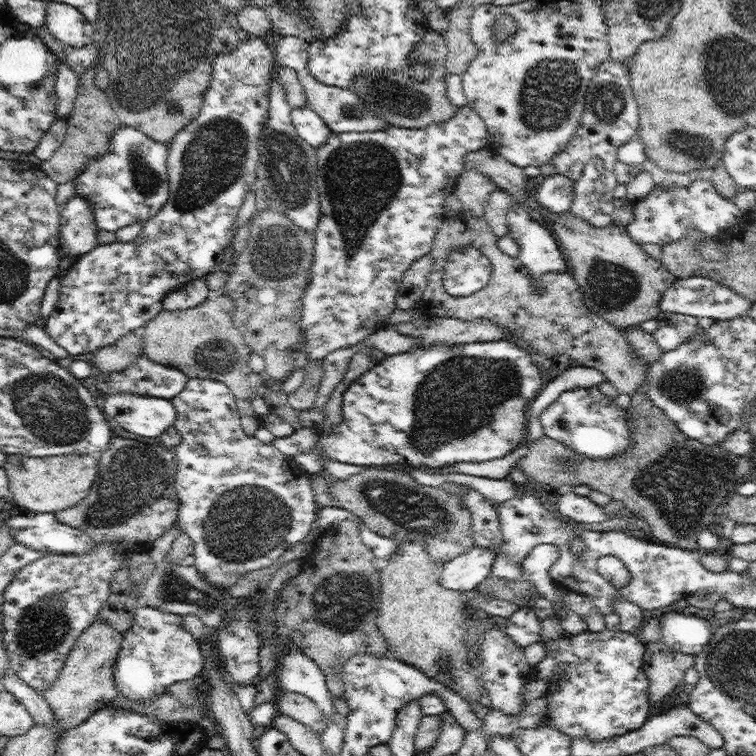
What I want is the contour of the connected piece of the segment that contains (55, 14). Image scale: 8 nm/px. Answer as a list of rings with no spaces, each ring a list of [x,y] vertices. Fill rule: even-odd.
[[[47,1],[44,26],[64,45],[81,47],[94,42],[91,22],[75,7]]]

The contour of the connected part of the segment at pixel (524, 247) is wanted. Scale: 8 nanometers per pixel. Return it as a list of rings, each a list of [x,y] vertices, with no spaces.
[[[512,204],[506,213],[509,234],[520,247],[518,257],[536,277],[547,272],[566,272],[567,260],[554,234],[522,205]]]

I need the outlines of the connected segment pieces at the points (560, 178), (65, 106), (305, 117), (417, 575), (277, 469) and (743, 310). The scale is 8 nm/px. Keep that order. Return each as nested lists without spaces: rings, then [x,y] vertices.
[[[553,174],[540,179],[537,183],[536,200],[546,211],[560,215],[572,206],[573,182],[563,174]]]
[[[57,57],[58,68],[55,84],[55,92],[57,99],[57,117],[67,118],[74,109],[76,102],[78,76],[67,63],[62,62],[62,57]]]
[[[307,105],[292,109],[291,121],[296,134],[316,150],[326,144],[331,134],[322,118]]]
[[[398,542],[396,553],[379,564],[378,629],[386,639],[389,652],[398,659],[419,668],[463,699],[479,702],[480,672],[470,664],[465,643],[464,610],[469,606],[461,599],[462,592],[440,585],[443,570],[444,565],[432,561],[424,543]]]
[[[191,378],[187,382],[186,388],[171,398],[172,404],[177,410],[177,417],[175,420],[175,427],[180,433],[182,442],[175,446],[175,459],[177,464],[176,478],[175,478],[175,491],[180,501],[177,525],[183,530],[193,541],[193,556],[196,558],[194,562],[194,569],[204,578],[208,584],[216,587],[221,592],[226,588],[234,586],[238,580],[242,580],[242,576],[247,572],[260,570],[260,568],[268,568],[268,566],[275,564],[278,558],[288,550],[288,548],[295,546],[298,542],[304,539],[311,533],[313,525],[315,525],[318,518],[318,511],[320,505],[314,499],[314,490],[312,489],[311,476],[307,473],[293,457],[282,454],[270,441],[265,441],[258,436],[247,436],[243,431],[241,425],[241,414],[238,410],[238,405],[235,401],[235,396],[232,391],[220,381],[215,381],[209,378]]]
[[[696,275],[690,278],[676,278],[672,286],[667,288],[659,298],[659,311],[722,321],[747,315],[752,304],[752,300],[748,300],[741,294],[734,292],[732,287],[726,283],[720,283],[710,277]]]

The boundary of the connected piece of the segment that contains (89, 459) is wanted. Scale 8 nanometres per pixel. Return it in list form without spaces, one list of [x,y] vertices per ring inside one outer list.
[[[22,454],[7,455],[3,469],[9,480],[13,501],[32,512],[51,512],[72,508],[88,494],[99,471],[99,457],[94,454],[28,457]]]

